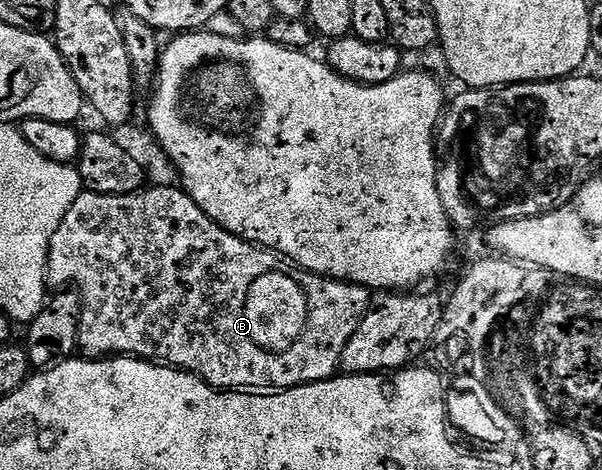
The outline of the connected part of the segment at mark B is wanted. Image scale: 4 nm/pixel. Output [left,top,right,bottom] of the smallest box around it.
[47,187,371,390]

